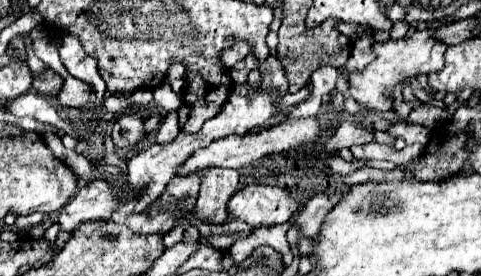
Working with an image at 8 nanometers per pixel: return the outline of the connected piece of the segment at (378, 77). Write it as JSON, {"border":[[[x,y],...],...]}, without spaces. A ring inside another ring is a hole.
{"border":[[[441,20],[431,22],[425,30],[417,30],[413,36],[399,38],[399,40],[389,40],[385,44],[373,44],[373,54],[375,60],[361,72],[361,74],[351,74],[349,78],[349,92],[351,96],[361,102],[367,108],[377,108],[377,110],[393,110],[393,86],[401,84],[409,76],[415,74],[427,74],[427,72],[437,72],[443,68],[443,54],[447,50],[447,44],[439,38],[435,38],[437,30],[445,26]]]}

